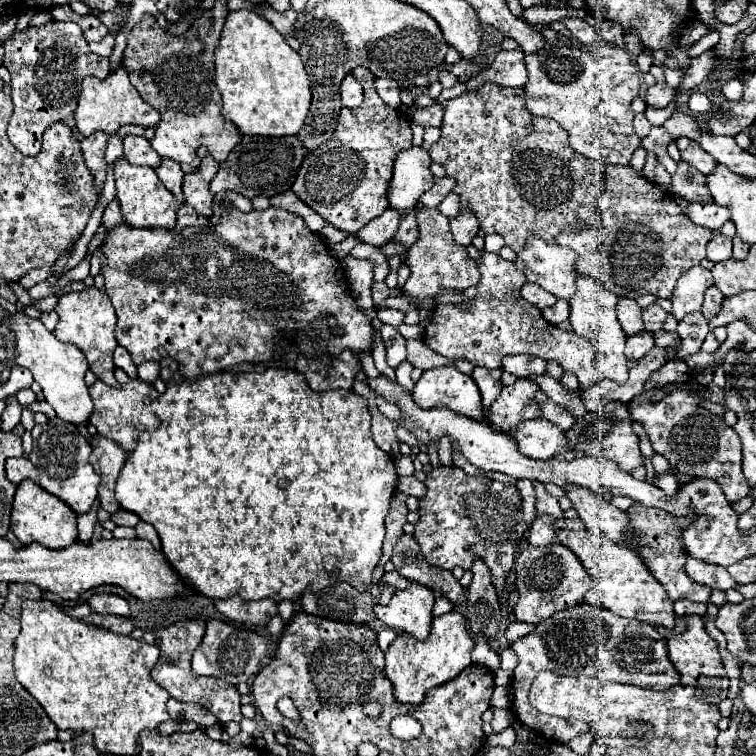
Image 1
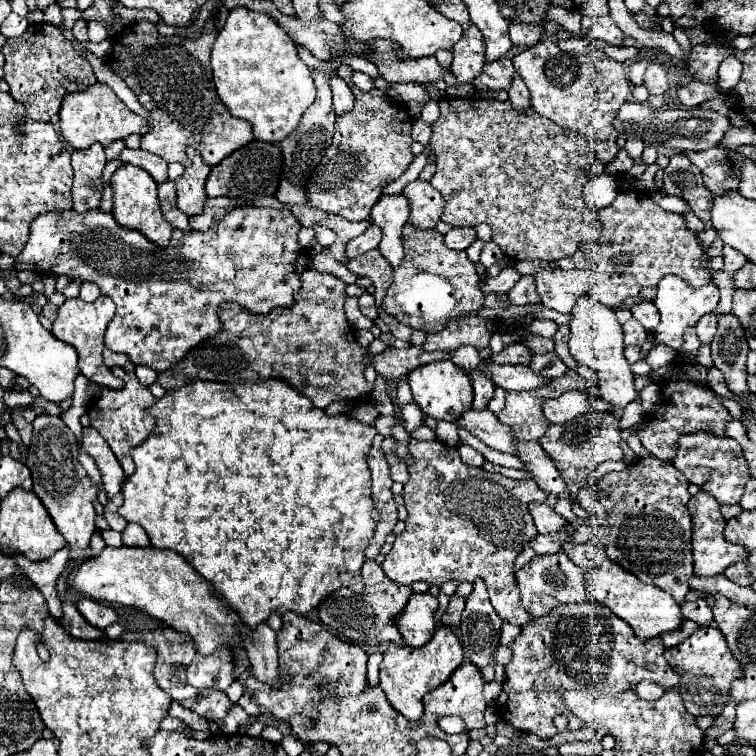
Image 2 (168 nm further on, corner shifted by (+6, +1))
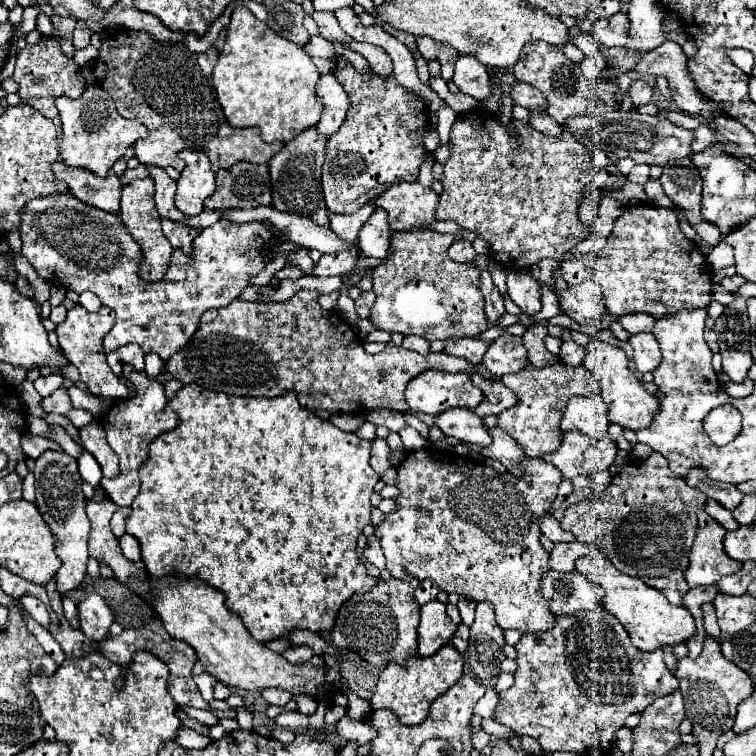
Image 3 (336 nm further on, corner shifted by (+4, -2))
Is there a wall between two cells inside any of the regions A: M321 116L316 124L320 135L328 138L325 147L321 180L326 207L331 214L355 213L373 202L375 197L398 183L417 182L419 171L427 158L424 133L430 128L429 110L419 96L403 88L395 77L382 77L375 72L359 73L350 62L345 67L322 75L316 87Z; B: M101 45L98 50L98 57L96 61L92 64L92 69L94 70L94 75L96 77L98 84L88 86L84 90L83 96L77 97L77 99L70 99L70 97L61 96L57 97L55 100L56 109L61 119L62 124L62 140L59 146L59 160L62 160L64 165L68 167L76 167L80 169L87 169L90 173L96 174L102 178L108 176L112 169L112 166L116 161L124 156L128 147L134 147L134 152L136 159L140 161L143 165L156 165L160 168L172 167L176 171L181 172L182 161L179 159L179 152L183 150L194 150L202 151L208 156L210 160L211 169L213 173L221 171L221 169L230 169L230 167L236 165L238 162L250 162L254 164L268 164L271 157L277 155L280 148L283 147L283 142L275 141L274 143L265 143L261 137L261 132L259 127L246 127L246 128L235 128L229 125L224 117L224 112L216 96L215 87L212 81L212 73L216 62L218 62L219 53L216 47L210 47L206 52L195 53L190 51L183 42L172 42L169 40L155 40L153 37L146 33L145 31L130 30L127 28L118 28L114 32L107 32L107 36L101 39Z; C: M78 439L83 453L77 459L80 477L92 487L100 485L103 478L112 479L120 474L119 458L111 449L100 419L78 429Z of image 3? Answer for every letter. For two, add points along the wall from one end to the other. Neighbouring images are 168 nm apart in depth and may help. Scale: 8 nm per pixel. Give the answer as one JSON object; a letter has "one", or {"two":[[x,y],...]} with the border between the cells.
{"A":{"two":[[333,73],[333,77],[341,85],[349,99],[349,107],[340,126],[328,138]]},"B":{"two":[[98,84],[111,98],[121,116],[136,120],[147,128],[147,135],[132,145]]},"C":{"two":[[83,449],[99,464],[103,477]]}}

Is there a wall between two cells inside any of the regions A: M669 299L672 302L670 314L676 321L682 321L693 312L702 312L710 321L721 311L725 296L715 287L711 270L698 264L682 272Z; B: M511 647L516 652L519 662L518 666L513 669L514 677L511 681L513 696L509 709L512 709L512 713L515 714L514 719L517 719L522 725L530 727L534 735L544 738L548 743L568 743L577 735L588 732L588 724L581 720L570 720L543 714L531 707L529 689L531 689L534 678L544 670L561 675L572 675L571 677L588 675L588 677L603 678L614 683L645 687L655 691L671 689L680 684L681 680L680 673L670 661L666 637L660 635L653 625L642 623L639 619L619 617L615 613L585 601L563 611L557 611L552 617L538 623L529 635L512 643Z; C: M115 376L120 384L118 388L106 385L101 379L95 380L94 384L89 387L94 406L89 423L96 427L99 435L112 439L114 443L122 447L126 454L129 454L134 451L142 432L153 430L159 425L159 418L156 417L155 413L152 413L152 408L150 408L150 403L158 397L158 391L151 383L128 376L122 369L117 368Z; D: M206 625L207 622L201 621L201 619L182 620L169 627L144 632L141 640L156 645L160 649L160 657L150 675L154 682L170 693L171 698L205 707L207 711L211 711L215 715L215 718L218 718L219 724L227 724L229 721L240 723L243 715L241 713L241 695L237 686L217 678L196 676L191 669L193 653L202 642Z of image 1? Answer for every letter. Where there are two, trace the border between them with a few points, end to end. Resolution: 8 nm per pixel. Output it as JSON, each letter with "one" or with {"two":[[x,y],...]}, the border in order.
{"A":{"two":[[714,286],[705,292],[701,311]]},"B":"one","C":"one","D":"one"}

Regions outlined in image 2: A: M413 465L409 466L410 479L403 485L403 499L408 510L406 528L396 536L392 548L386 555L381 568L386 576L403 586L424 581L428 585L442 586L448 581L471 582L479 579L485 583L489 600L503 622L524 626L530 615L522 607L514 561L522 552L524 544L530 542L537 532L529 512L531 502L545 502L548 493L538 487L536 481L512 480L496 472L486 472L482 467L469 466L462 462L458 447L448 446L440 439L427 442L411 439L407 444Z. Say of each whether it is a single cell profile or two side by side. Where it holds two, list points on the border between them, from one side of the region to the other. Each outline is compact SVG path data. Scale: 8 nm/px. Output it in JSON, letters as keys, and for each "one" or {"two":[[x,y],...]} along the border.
{"A":"one"}

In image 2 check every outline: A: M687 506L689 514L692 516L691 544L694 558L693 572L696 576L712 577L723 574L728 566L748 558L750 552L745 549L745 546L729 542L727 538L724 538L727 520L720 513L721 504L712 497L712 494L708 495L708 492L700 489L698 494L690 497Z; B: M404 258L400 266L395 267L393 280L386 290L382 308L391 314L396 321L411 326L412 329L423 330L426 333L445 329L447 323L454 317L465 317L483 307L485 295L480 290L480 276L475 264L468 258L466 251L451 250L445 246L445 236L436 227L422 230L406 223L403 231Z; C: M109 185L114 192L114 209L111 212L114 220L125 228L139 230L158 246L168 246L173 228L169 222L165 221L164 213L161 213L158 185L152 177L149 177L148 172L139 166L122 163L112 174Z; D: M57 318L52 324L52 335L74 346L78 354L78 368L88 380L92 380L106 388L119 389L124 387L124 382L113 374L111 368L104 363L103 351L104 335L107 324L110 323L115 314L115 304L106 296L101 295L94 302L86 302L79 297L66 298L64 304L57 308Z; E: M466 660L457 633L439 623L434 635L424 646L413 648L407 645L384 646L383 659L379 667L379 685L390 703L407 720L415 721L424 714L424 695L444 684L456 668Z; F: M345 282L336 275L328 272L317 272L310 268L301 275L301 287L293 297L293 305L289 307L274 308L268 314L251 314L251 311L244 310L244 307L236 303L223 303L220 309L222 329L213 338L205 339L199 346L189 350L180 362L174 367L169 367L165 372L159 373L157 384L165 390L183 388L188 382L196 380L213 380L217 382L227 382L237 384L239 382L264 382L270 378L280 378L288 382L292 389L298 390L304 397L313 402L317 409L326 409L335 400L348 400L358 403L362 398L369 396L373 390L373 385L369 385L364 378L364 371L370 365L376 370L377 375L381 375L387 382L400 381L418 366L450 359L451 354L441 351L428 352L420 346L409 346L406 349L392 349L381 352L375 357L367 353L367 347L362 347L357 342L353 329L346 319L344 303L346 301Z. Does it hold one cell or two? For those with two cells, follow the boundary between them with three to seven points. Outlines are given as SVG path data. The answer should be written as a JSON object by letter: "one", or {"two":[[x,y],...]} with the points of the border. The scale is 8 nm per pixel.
{"A":"one","B":"one","C":"one","D":"one","E":"one","F":"one"}

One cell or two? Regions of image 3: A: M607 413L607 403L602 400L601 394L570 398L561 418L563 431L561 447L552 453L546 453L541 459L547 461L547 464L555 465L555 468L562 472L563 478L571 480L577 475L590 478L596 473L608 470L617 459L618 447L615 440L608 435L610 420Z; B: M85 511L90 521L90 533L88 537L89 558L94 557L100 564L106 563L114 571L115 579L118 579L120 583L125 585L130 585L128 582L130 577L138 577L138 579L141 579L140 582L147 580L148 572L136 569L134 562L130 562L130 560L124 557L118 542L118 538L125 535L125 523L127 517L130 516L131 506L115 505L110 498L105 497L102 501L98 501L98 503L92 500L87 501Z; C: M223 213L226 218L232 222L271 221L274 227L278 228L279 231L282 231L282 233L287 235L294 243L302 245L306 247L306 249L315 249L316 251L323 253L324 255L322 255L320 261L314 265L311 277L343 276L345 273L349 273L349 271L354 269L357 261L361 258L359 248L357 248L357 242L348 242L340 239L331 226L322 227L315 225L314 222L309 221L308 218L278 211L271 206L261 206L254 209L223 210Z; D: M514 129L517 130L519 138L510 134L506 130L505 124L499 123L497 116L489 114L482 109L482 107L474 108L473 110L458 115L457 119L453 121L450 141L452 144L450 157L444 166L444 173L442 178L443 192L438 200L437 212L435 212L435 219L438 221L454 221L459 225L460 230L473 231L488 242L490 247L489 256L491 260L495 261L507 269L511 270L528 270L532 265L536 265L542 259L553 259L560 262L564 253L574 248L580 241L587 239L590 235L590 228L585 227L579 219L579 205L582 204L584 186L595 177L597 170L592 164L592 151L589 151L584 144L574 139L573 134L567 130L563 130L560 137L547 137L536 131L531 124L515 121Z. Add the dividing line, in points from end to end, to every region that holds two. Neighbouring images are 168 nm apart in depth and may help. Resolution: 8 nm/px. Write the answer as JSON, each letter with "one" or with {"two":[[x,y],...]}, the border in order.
{"A":{"two":[[563,432],[578,430],[594,439],[607,435]]},"B":{"two":[[118,506],[109,520],[111,531],[117,538]]},"C":{"two":[[356,248],[350,247],[335,253],[324,254]]},"D":"one"}

